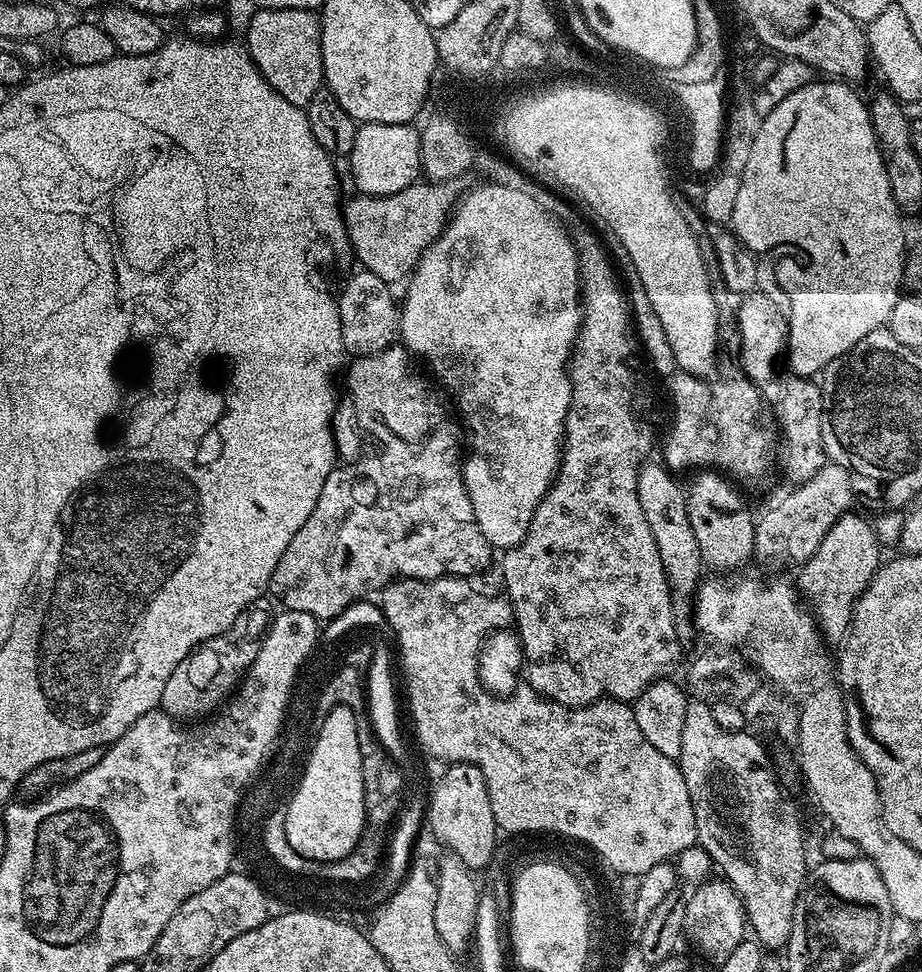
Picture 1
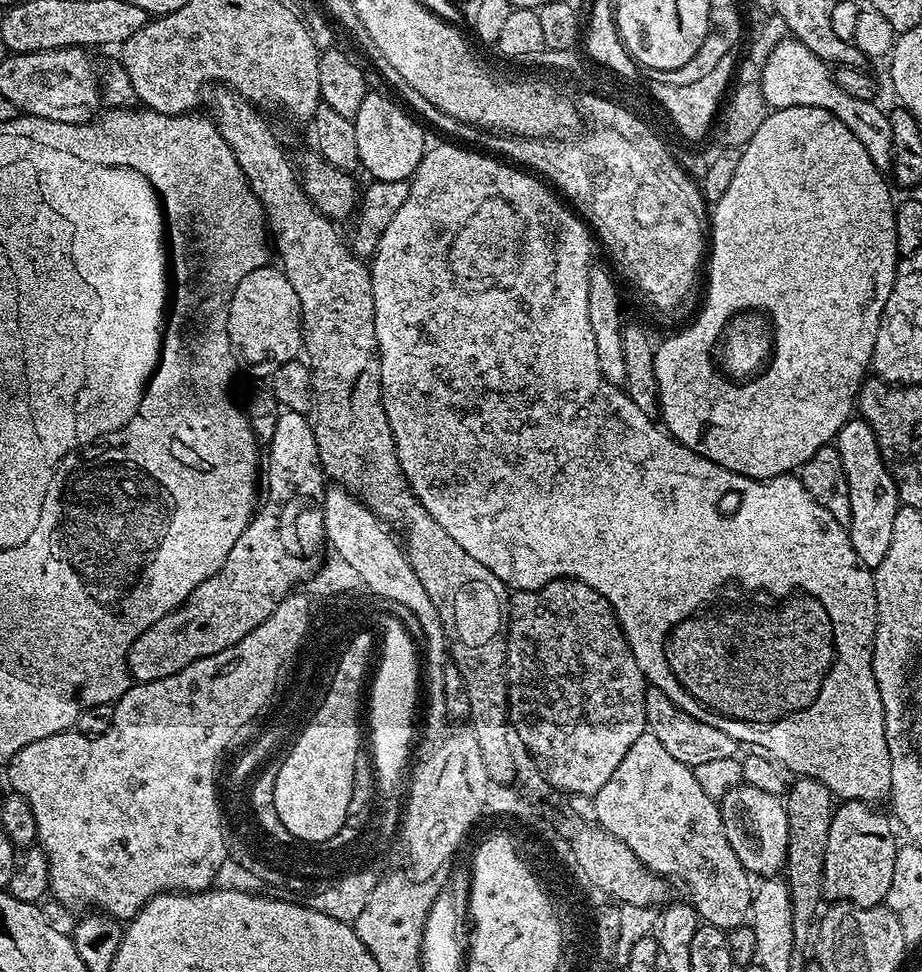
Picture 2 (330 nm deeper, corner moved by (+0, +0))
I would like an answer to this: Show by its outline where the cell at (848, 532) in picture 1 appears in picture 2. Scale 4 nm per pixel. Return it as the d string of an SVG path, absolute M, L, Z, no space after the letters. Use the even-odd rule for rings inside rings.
M850 418L836 434L834 446L842 454L842 467L846 469L846 486L850 490L850 522L846 526L854 546L854 554L865 568L875 570L886 558L890 537L894 531L894 514L900 509L900 495L894 478L878 450L878 438L864 420Z

